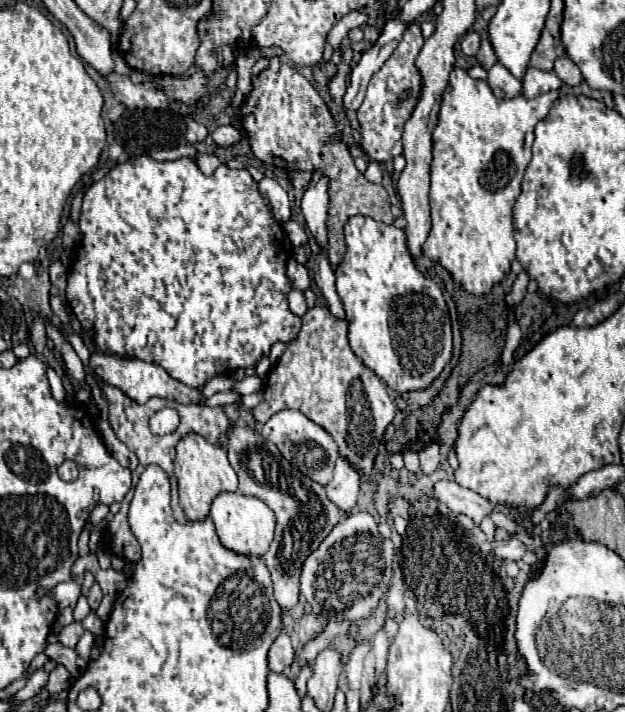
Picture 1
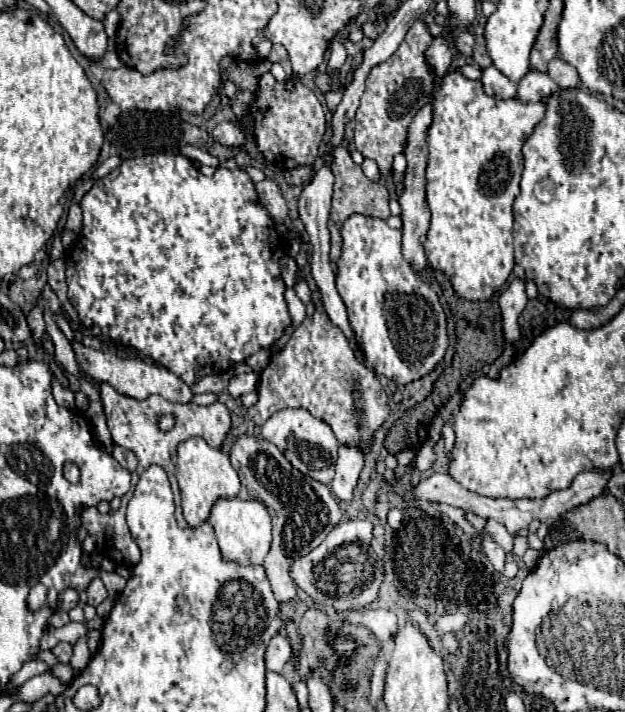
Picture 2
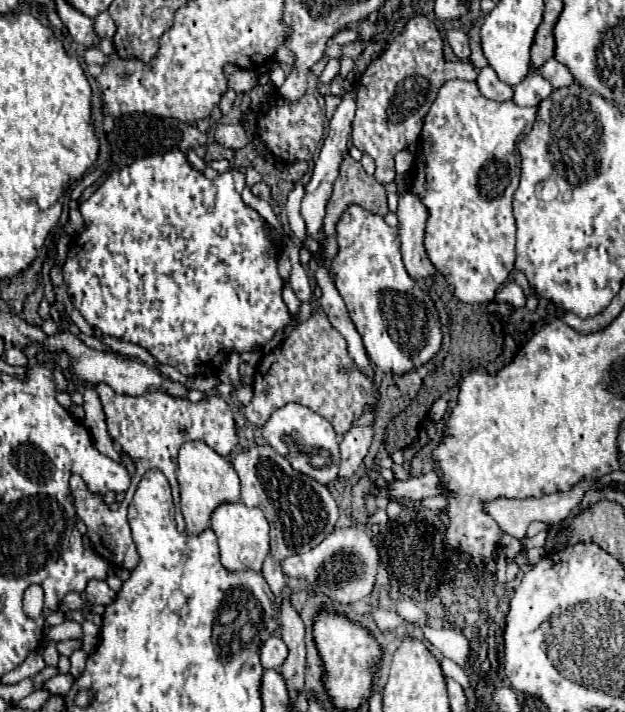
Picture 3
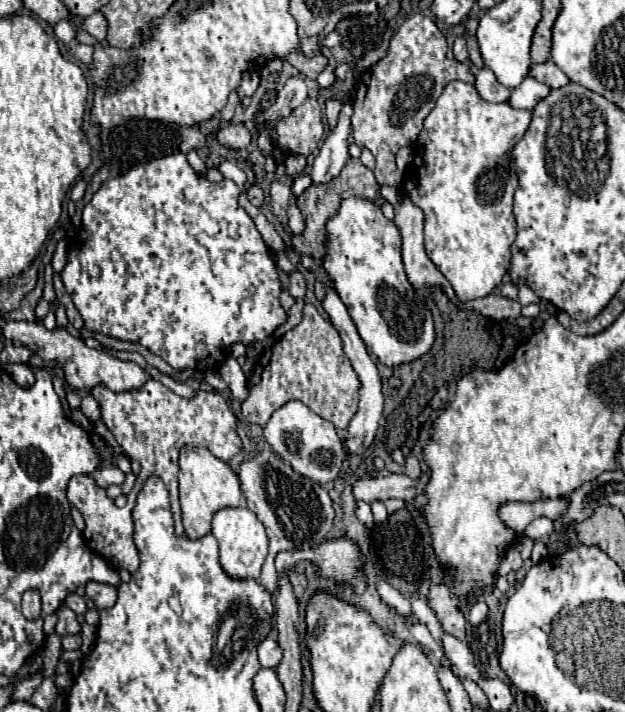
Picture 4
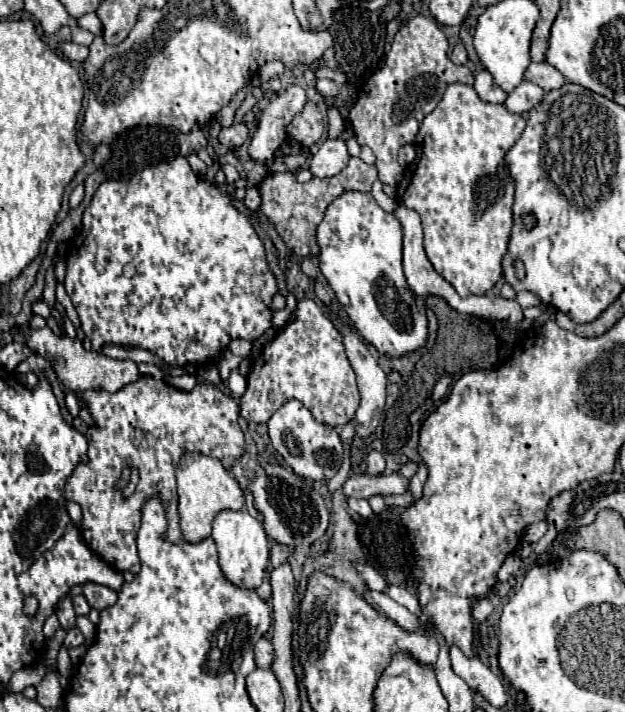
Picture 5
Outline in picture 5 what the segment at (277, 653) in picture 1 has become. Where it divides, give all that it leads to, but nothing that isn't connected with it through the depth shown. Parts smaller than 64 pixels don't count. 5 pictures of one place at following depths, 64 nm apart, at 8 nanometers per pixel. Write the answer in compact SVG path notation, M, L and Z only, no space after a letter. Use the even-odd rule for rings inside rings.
M260 638L254 646L254 654L256 654L256 664L258 668L270 668L274 662L274 648L272 648L272 640L268 638Z

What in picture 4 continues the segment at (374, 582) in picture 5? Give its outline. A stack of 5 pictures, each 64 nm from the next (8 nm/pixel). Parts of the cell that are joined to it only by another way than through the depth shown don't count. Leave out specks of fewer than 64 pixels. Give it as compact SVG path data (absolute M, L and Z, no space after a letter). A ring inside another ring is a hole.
M380 582L378 592L380 592L380 596L382 596L386 602L390 602L390 604L396 608L396 612L398 612L400 616L414 616L414 614L412 614L410 600L408 600L406 596L402 596L398 590L392 590L392 586Z

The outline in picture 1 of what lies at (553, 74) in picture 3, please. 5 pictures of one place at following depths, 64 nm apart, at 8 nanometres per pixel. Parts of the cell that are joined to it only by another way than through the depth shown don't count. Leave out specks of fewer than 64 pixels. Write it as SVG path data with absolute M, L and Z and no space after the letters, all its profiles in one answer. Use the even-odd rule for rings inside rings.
M560 56L554 62L554 72L560 76L560 80L564 80L564 84L568 86L578 86L584 78L582 72L578 70L578 66L568 58L568 56Z

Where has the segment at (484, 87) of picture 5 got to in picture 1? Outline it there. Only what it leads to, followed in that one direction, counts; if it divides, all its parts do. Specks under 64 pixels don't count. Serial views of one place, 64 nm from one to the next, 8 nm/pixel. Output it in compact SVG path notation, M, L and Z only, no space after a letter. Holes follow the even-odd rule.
M494 64L488 70L488 84L500 98L514 98L522 94L522 80L512 76L512 72L502 64Z

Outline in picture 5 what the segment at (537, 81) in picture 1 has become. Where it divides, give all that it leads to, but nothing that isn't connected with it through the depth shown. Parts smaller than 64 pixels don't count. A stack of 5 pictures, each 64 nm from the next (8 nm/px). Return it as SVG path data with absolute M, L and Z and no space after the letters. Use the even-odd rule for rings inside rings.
M524 80L518 88L514 88L514 90L508 94L504 106L506 106L510 112L526 114L526 112L530 112L530 110L544 98L544 94L546 94L546 92L544 92L538 84L530 82L530 80Z

